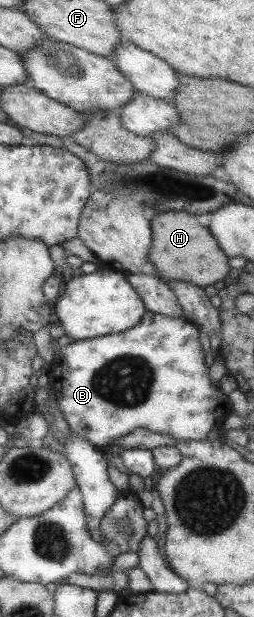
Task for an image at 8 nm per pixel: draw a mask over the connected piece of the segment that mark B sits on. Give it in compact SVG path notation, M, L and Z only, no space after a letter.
M147 310L142 321L138 325L135 325L135 328L129 329L128 331L79 341L72 340L67 347L58 348L55 352L52 363L45 368L44 372L51 381L60 411L68 422L70 430L89 440L89 443L93 445L100 448L107 448L109 443L117 441L119 437L129 435L129 433L137 428L145 428L153 432L169 434L172 439L176 439L176 441L205 440L211 429L221 429L227 416L233 410L228 395L218 388L216 383L211 382L211 379L209 378L210 361L201 345L199 335L200 329L197 325L189 322L185 317L166 317L165 315L160 315L159 313Z

